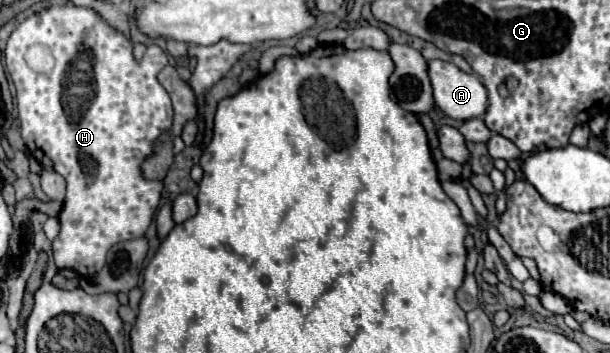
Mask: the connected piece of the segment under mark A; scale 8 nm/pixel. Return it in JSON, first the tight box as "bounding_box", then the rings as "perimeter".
{"bounding_box":[427,62,485,118],"perimeter":[[[427,62],[429,80],[433,86],[435,106],[449,118],[483,118],[485,116],[485,86],[475,74],[461,72],[453,62]]]}

